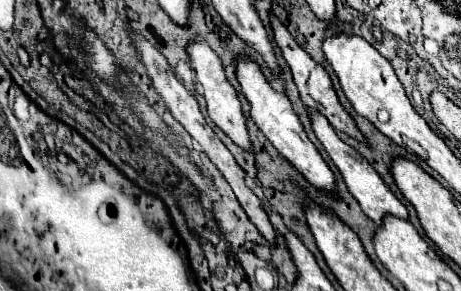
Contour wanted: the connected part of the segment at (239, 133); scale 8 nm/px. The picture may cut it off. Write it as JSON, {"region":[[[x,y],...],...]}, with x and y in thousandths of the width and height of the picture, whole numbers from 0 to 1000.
{"region":[[[432,134],[432,141],[423,141],[423,148],[410,155],[410,203],[414,203],[414,216],[419,216],[419,237],[423,237],[423,258],[427,258],[427,278],[432,278],[436,306],[440,306],[440,320],[449,320],[449,388],[453,388],[453,402],[462,409],[462,423],[466,423],[488,464],[497,464],[510,498],[518,498],[523,512],[549,526],[549,498],[544,498],[544,478],[540,478],[536,436],[531,436],[531,402],[527,402],[527,388],[523,388],[523,354],[518,354],[518,340],[514,340],[514,313],[510,313],[505,292],[492,278],[475,196],[462,182],[462,168],[449,155],[449,141]]]}

